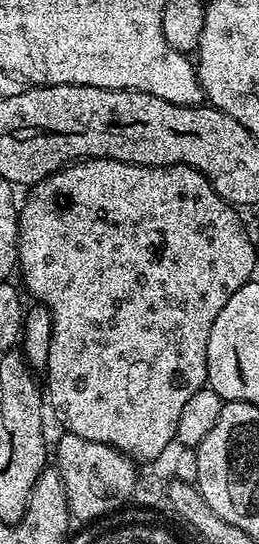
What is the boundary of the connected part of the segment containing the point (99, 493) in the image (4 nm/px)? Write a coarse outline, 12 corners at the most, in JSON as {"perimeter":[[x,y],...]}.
{"perimeter":[[63,433],[53,451],[76,520],[134,496],[136,464]]}

